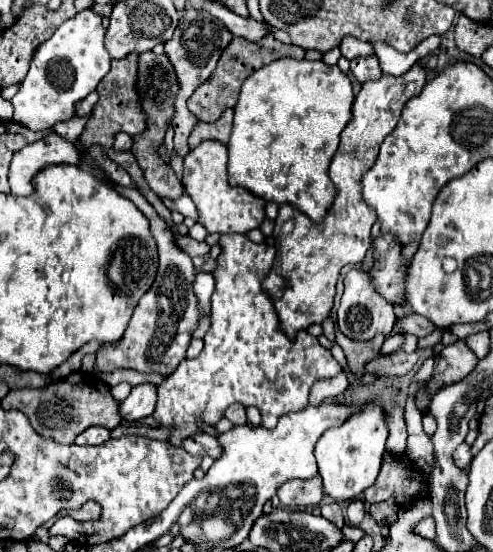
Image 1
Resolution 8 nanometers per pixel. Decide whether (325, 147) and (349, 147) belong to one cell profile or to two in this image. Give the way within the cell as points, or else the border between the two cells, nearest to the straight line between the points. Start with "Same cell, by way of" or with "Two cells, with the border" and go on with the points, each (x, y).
Two cells, with the border (334, 202), (337, 196), (337, 188), (332, 178), (330, 178), (330, 164), (333, 155), (339, 148), (341, 133), (352, 121), (354, 98)

